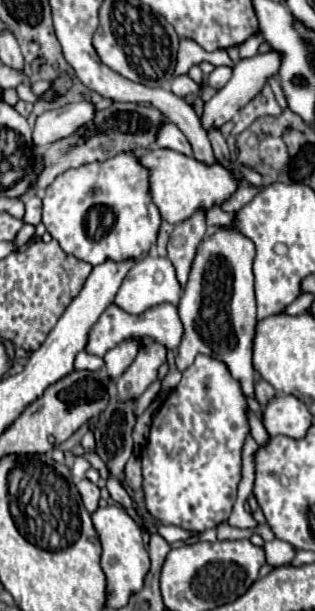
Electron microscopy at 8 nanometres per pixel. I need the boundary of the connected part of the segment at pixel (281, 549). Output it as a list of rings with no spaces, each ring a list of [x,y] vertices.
[[[273,539],[269,543],[265,543],[265,555],[267,555],[267,563],[273,567],[281,567],[281,565],[289,565],[291,559],[295,557],[295,549],[281,541],[281,539]]]

